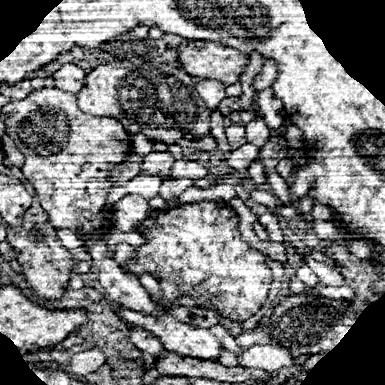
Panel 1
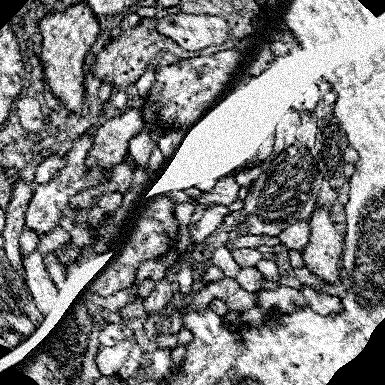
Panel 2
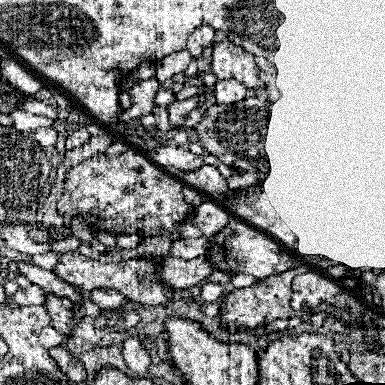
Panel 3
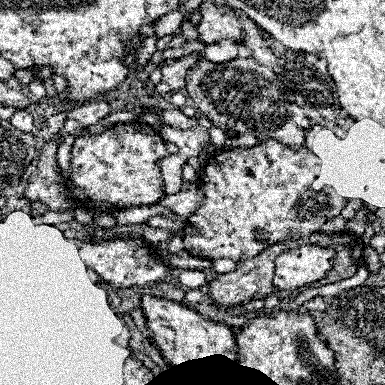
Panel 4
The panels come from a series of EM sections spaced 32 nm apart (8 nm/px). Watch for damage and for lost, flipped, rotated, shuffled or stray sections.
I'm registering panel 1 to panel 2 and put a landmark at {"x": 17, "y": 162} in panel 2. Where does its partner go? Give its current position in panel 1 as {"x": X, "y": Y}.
{"x": 141, "y": 373}

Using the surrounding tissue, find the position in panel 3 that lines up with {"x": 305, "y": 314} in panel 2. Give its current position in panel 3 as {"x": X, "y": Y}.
{"x": 177, "y": 46}

